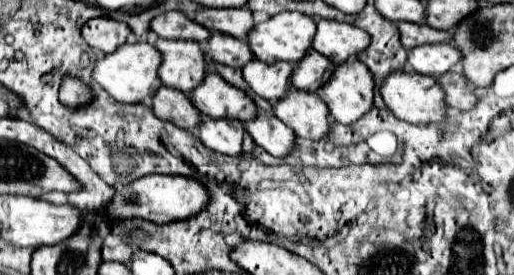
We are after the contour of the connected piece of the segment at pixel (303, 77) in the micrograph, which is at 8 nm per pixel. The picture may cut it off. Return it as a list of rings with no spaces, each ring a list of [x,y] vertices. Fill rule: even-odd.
[[[309,50],[309,54],[303,56],[299,64],[295,64],[293,74],[291,74],[291,84],[299,90],[315,92],[323,84],[325,70],[327,70],[327,78],[331,78],[335,64],[329,58],[321,56],[319,52]]]

